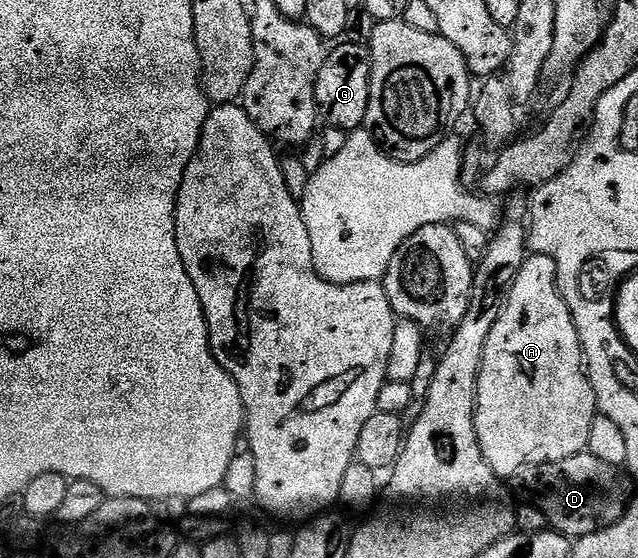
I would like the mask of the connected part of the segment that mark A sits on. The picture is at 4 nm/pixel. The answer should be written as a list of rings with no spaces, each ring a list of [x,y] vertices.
[[[531,253],[510,285],[502,312],[484,346],[474,406],[474,425],[480,450],[499,478],[513,478],[524,468],[555,464],[587,451],[588,433],[597,415],[598,403],[584,371],[578,331],[562,289],[558,287],[558,267],[551,256]]]

